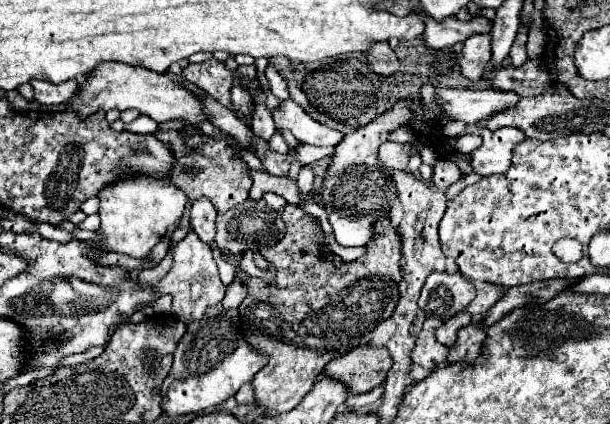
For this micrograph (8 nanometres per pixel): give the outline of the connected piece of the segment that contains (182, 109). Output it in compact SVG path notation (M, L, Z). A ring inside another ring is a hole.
M105 62L105 66L97 66L97 72L93 72L87 82L83 84L81 96L71 98L73 108L81 114L81 118L97 112L97 110L125 110L125 108L137 108L141 114L157 120L157 122L169 122L169 120L183 120L191 126L197 126L207 120L205 106L197 94L187 90L183 84L169 80L165 74L157 74L153 70L147 70L143 66L129 66L129 64L117 64L117 62Z

